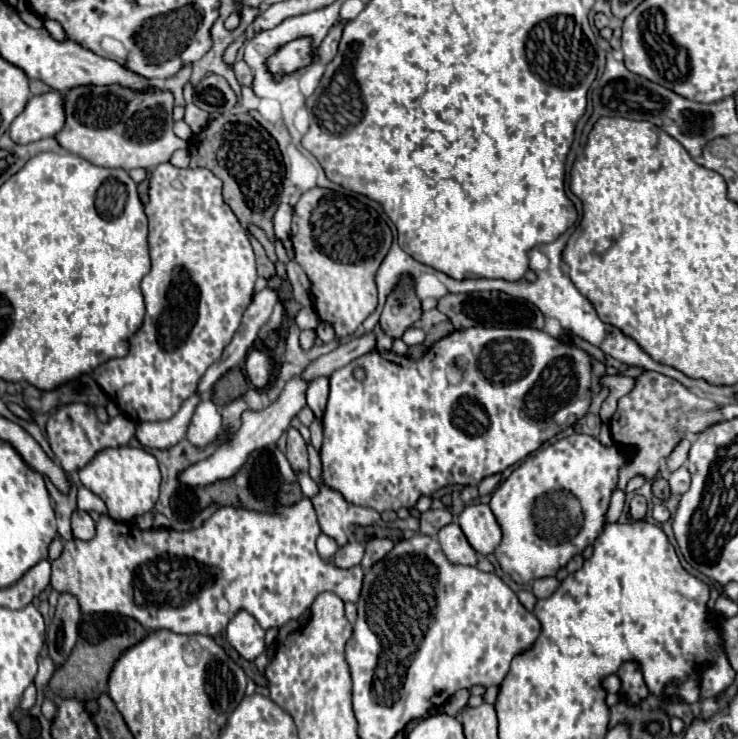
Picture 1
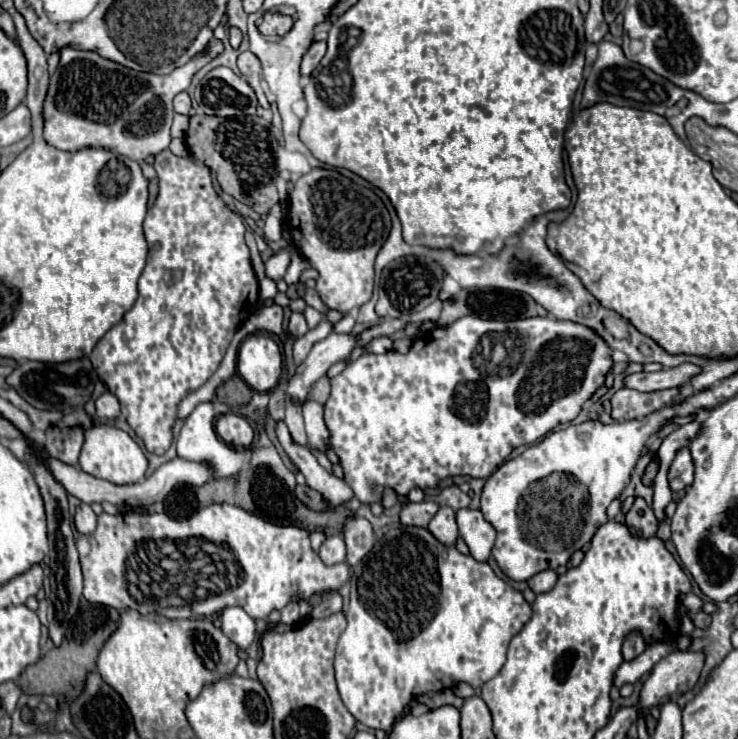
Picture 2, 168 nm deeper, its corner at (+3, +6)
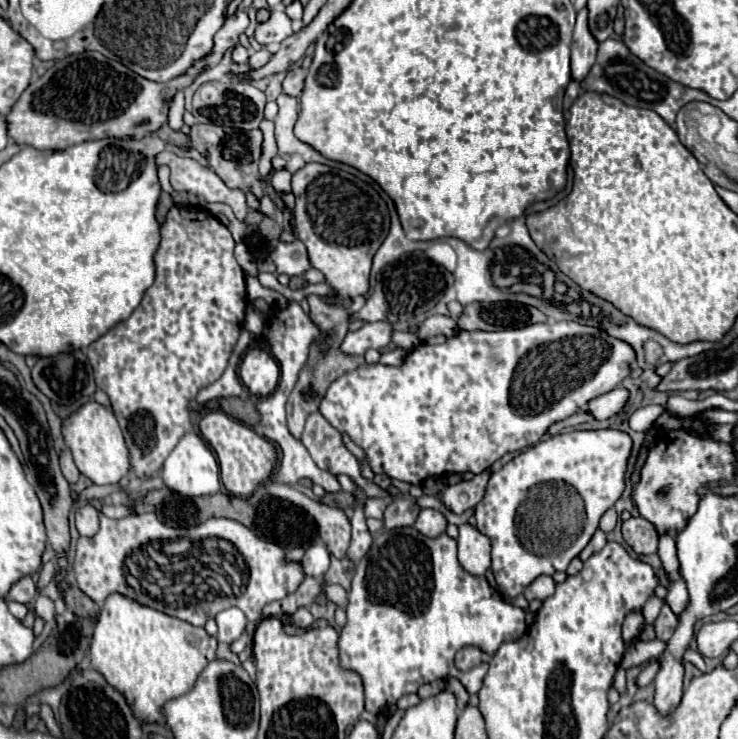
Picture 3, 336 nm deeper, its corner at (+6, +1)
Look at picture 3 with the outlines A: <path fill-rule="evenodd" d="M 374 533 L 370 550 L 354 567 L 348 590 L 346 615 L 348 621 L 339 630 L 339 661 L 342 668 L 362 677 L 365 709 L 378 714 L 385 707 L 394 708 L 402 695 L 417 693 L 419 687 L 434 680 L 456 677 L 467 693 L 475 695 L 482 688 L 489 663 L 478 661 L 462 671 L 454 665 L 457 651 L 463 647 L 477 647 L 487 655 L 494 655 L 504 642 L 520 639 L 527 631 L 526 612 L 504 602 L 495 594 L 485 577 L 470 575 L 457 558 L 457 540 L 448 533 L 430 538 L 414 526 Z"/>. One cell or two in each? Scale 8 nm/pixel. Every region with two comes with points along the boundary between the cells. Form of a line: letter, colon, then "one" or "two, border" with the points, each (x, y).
A: one

